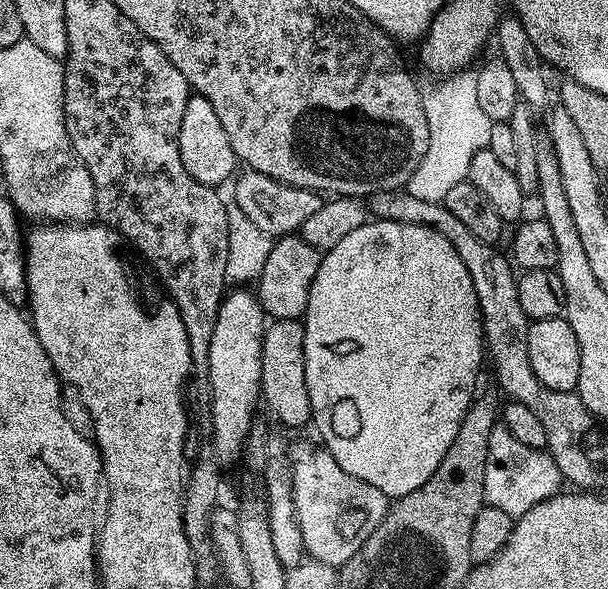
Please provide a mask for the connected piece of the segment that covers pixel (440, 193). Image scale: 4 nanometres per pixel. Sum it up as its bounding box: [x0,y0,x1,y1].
[404,70,492,203]

